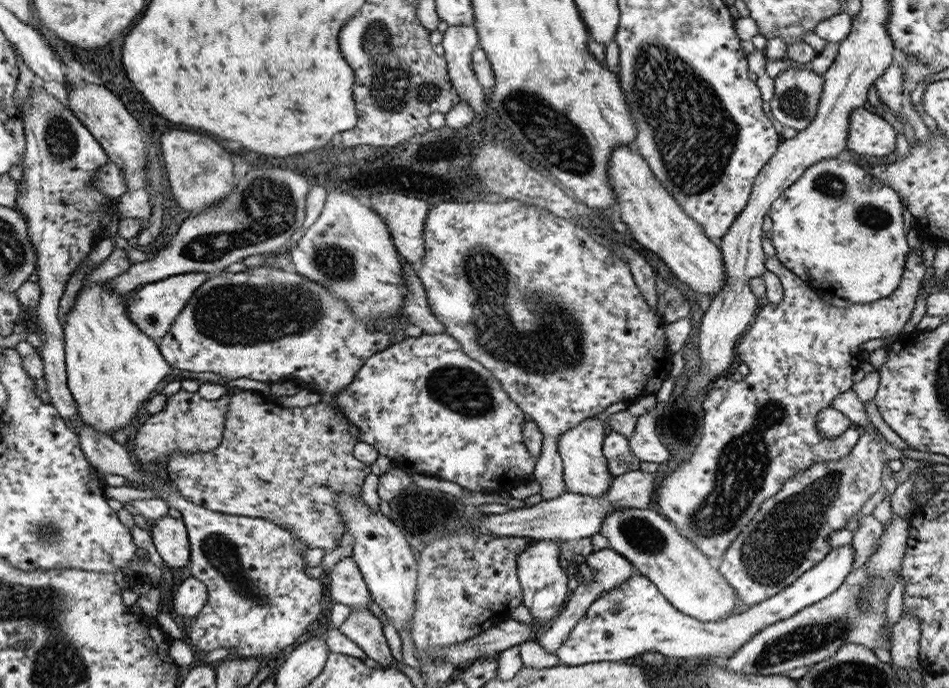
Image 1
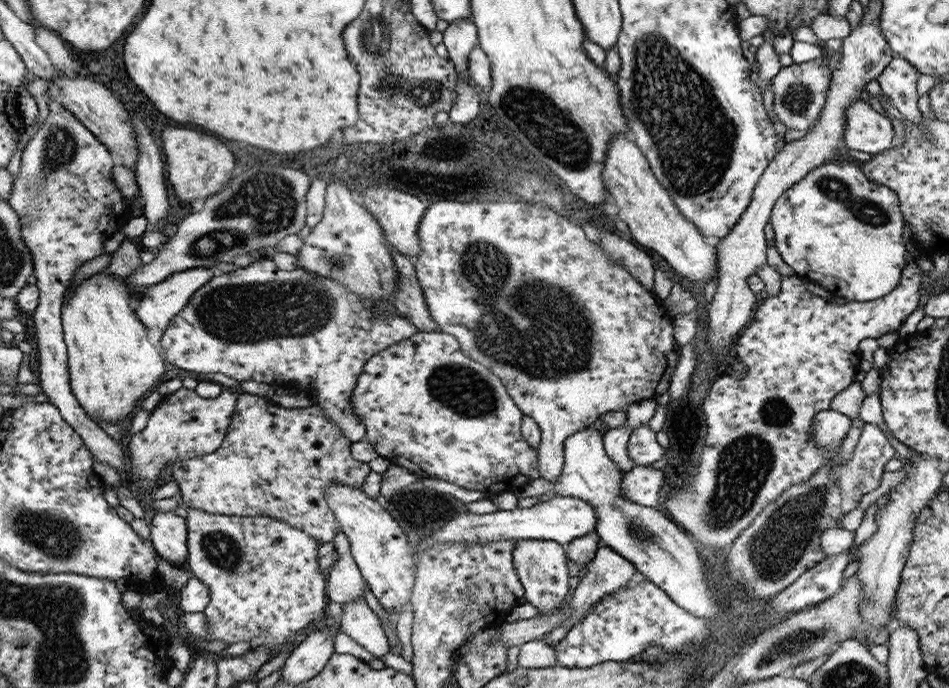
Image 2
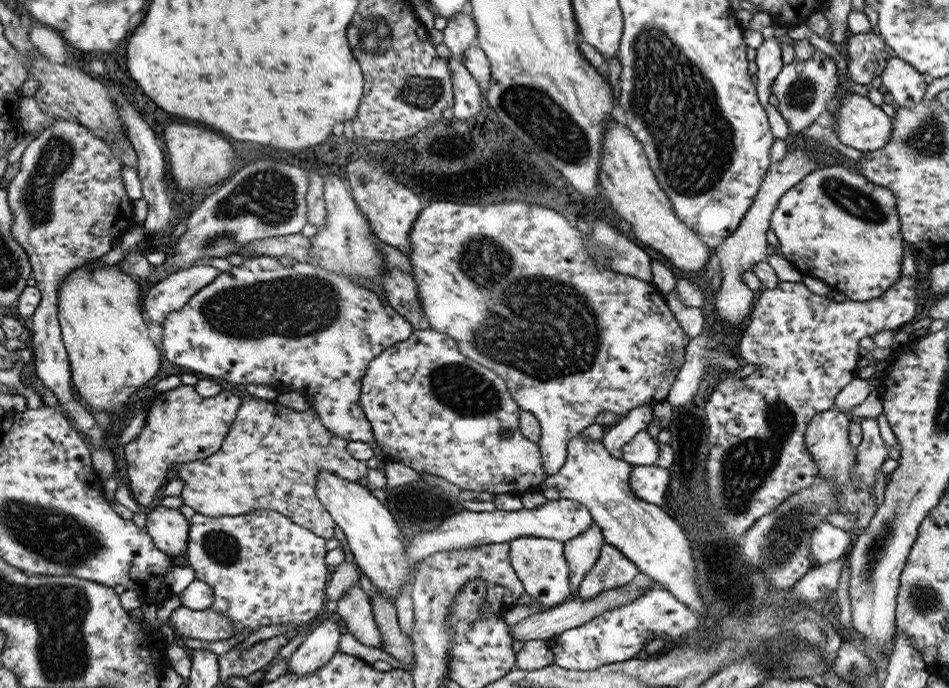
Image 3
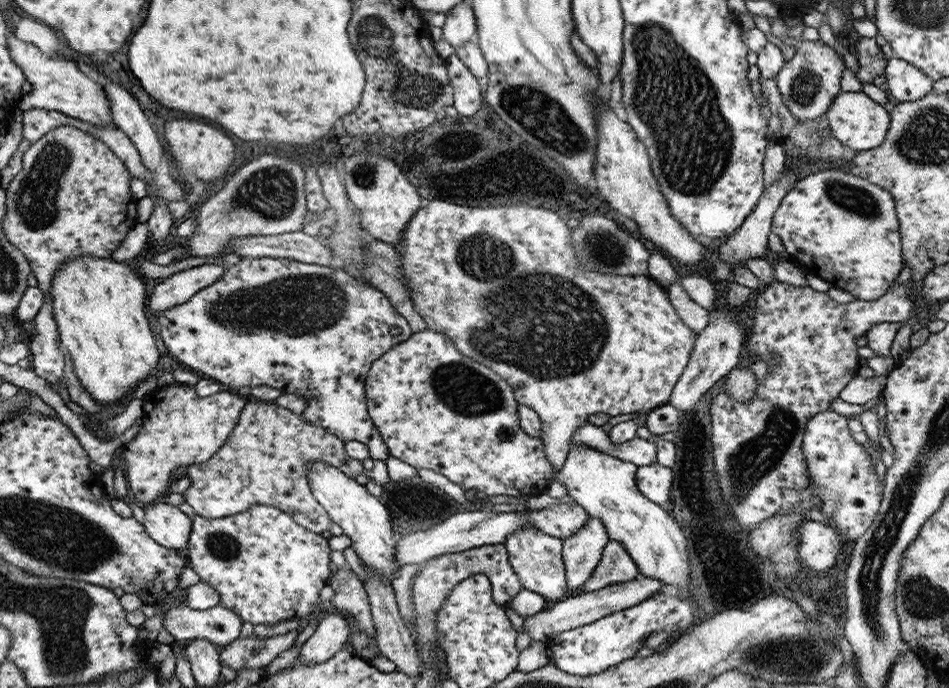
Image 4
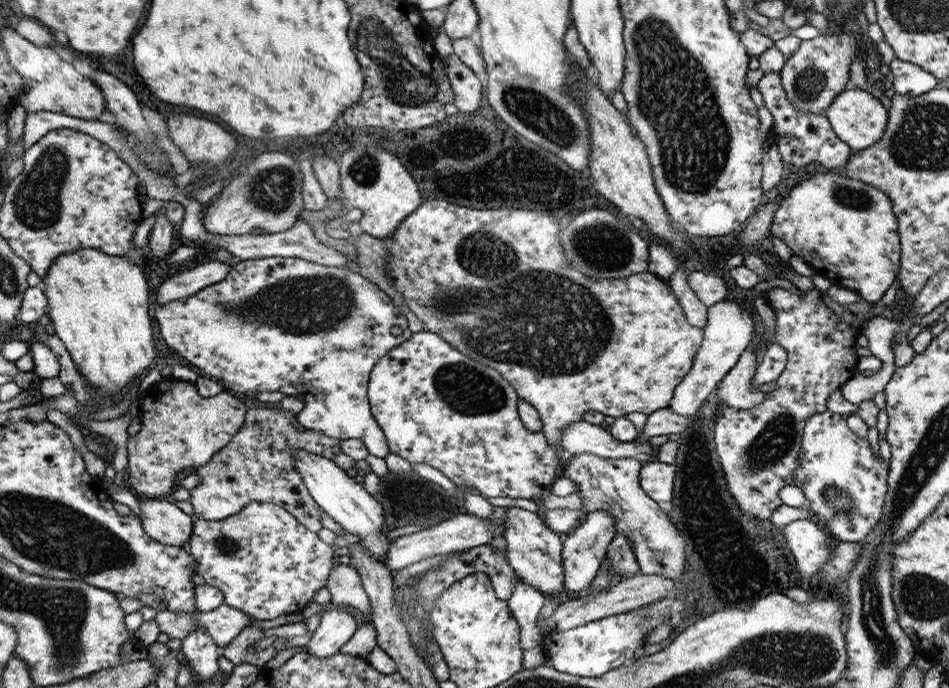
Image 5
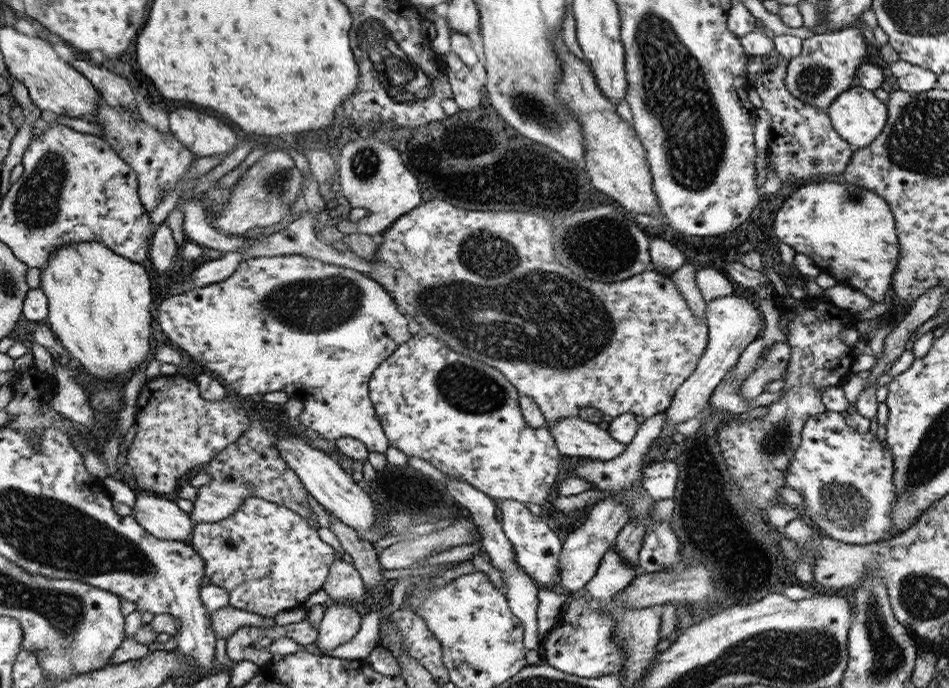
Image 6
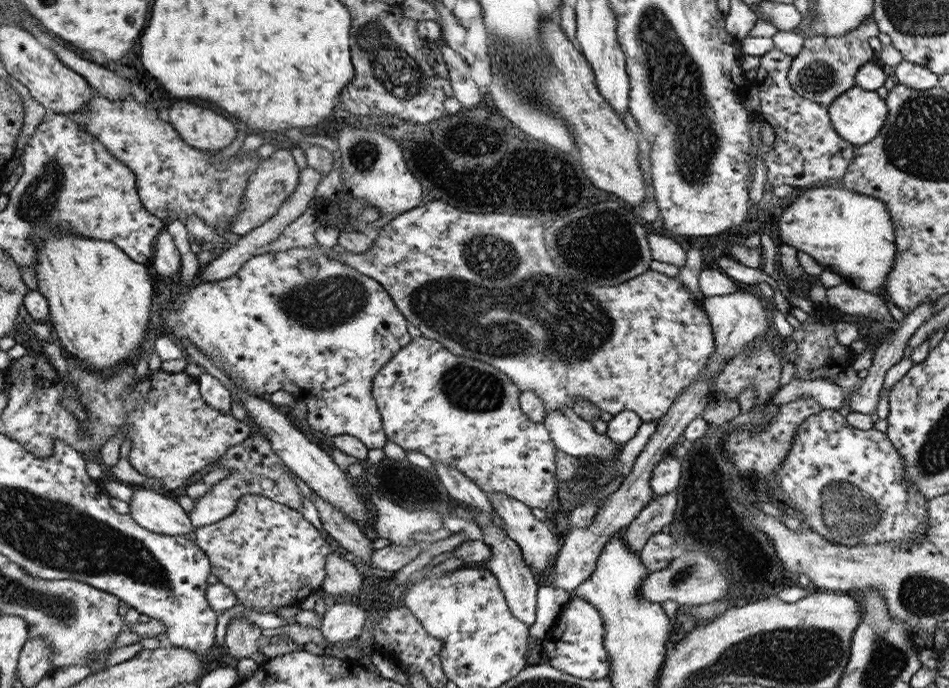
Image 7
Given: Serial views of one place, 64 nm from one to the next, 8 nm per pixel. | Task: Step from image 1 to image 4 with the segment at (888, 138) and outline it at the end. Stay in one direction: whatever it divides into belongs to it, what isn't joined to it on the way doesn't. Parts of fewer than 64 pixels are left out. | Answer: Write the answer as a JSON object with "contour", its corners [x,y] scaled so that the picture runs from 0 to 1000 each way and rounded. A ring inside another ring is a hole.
{"contour":[[[886,132],[869,163],[874,174],[877,198],[881,199],[895,218],[911,219],[927,212],[932,206],[938,183],[937,163],[915,141],[909,132]]]}

